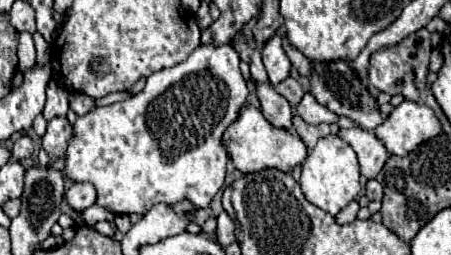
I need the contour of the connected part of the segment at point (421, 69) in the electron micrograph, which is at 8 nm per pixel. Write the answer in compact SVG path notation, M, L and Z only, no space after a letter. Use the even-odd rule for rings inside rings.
M419 29L417 33L405 37L399 45L391 49L381 49L371 57L369 83L387 95L403 95L407 101L419 101L421 93L427 87L429 59L431 59L431 33L427 29Z

